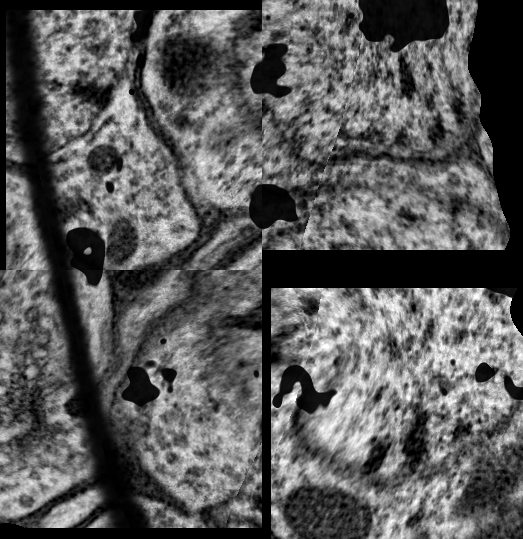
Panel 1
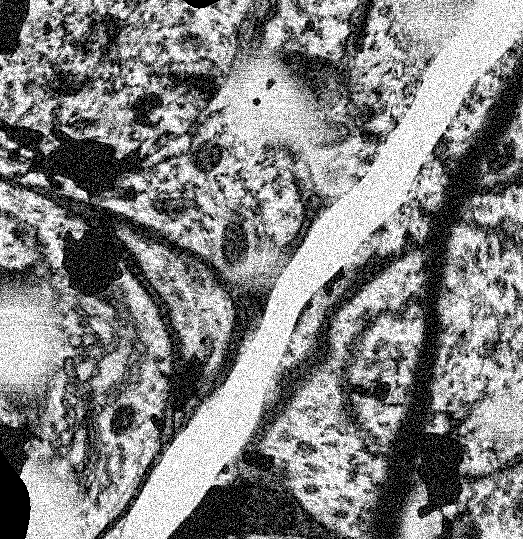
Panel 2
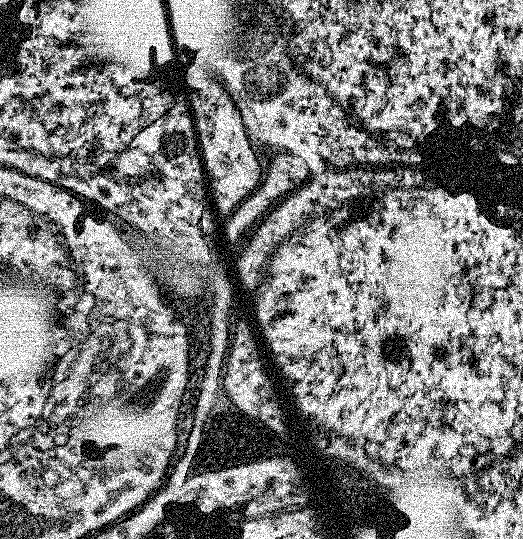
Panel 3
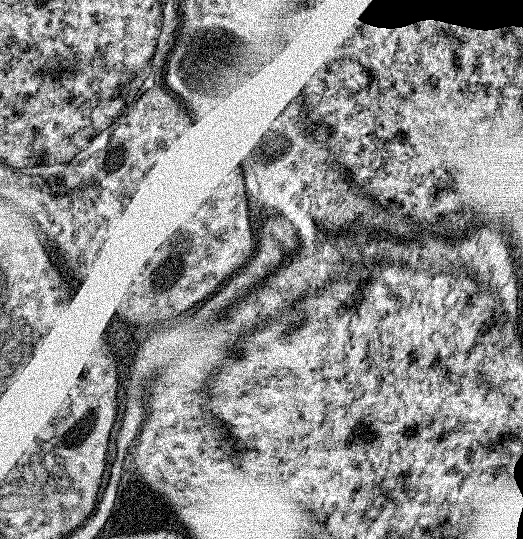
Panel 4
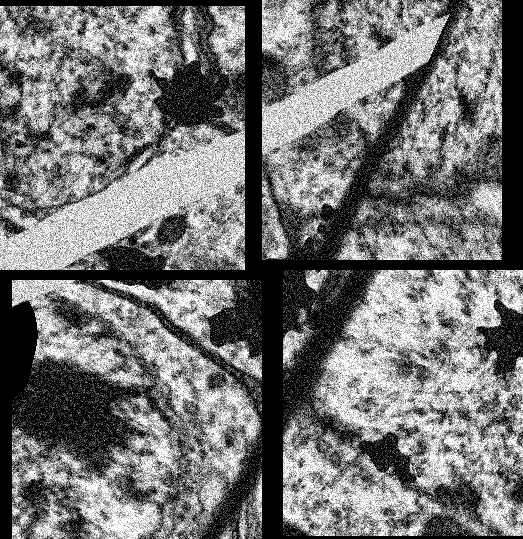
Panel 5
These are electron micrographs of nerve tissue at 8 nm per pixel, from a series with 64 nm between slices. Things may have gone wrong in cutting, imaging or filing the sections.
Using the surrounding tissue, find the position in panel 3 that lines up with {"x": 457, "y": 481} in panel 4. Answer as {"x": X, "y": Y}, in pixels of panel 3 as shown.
{"x": 495, "y": 413}

